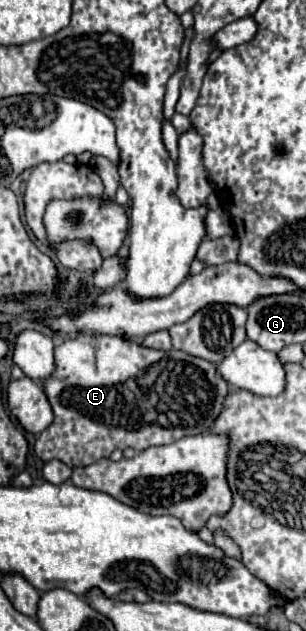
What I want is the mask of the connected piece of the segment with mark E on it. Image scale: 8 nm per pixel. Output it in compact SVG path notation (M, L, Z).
M81 334L75 340L63 340L55 346L55 364L55 374L45 380L45 394L53 406L55 420L39 434L35 454L43 458L43 462L57 458L71 468L89 466L101 458L109 458L115 448L135 448L141 452L151 446L171 444L185 436L203 434L211 430L231 392L213 362L179 350L163 352L145 348L121 336Z

